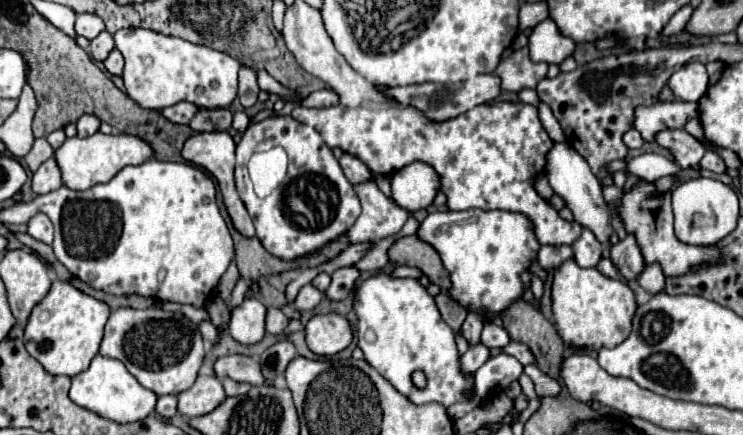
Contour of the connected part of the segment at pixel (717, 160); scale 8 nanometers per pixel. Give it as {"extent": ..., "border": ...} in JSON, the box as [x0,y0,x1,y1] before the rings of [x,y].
{"extent":[699,150,727,174],"border":[[[707,150],[707,152],[705,152],[705,156],[703,156],[703,160],[699,162],[699,166],[707,168],[707,170],[711,170],[711,172],[715,172],[715,174],[725,174],[725,172],[727,172],[727,166],[725,166],[723,158],[721,158],[719,154],[715,154],[713,150]]]}

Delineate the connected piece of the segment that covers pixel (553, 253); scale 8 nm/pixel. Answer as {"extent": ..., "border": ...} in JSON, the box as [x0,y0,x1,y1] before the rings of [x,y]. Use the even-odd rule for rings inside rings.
{"extent":[539,246,573,270],"border":[[[541,246],[539,250],[539,264],[545,270],[557,270],[565,260],[573,258],[573,250],[571,246]]]}

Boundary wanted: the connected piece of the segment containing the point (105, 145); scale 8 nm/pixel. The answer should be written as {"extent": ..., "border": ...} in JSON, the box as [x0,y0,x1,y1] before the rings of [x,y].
{"extent":[53,132,153,190],"border":[[[95,132],[93,136],[87,138],[67,138],[53,154],[59,170],[61,170],[61,178],[63,184],[69,190],[87,190],[95,184],[105,184],[109,182],[121,168],[129,166],[129,164],[141,164],[145,160],[149,160],[153,154],[153,150],[149,148],[149,144],[145,144],[141,138],[137,136],[129,136],[129,134],[103,134],[103,132]]]}

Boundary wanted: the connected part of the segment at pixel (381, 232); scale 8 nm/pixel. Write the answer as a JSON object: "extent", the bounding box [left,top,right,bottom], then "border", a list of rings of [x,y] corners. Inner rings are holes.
{"extent":[347,182,409,242],"border":[[[375,182],[357,184],[355,192],[361,200],[363,212],[349,228],[347,236],[351,242],[377,242],[391,234],[397,234],[409,218],[409,212],[397,208]]]}

